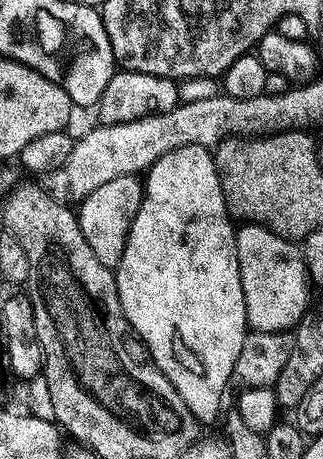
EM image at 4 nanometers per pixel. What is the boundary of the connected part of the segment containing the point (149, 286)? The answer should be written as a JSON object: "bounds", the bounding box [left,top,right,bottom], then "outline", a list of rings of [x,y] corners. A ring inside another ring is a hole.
{"bounds":[116,144,248,426],"outline":[[[199,144],[180,146],[180,150],[164,154],[145,173],[140,210],[116,269],[118,297],[127,322],[146,345],[158,371],[166,375],[202,426],[212,423],[218,411],[219,416],[223,411],[222,399],[226,387],[231,387],[236,358],[240,358],[240,346],[244,346],[248,334],[235,231],[236,224],[226,209],[211,149],[201,148]]]}

